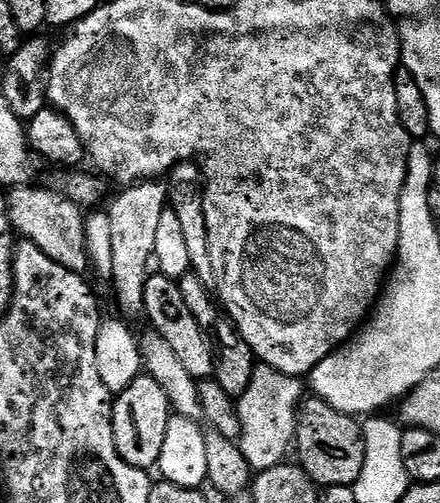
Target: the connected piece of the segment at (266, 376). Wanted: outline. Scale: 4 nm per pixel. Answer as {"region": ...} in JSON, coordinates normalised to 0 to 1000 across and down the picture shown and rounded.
{"region":[[[600,724],[582,726],[557,783],[541,789],[536,801],[550,851],[539,881],[573,936],[598,936],[645,920],[648,903],[668,881],[677,809],[693,783],[684,763],[677,750],[650,748]]]}

